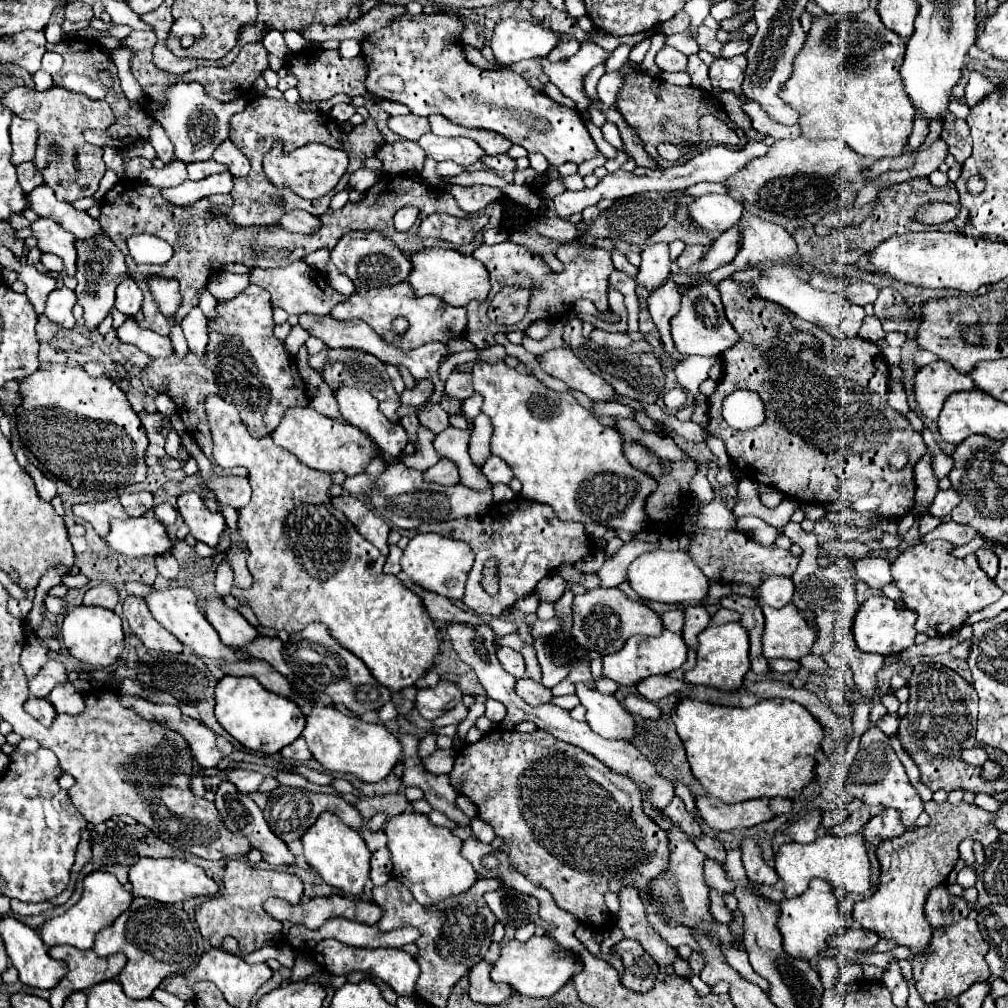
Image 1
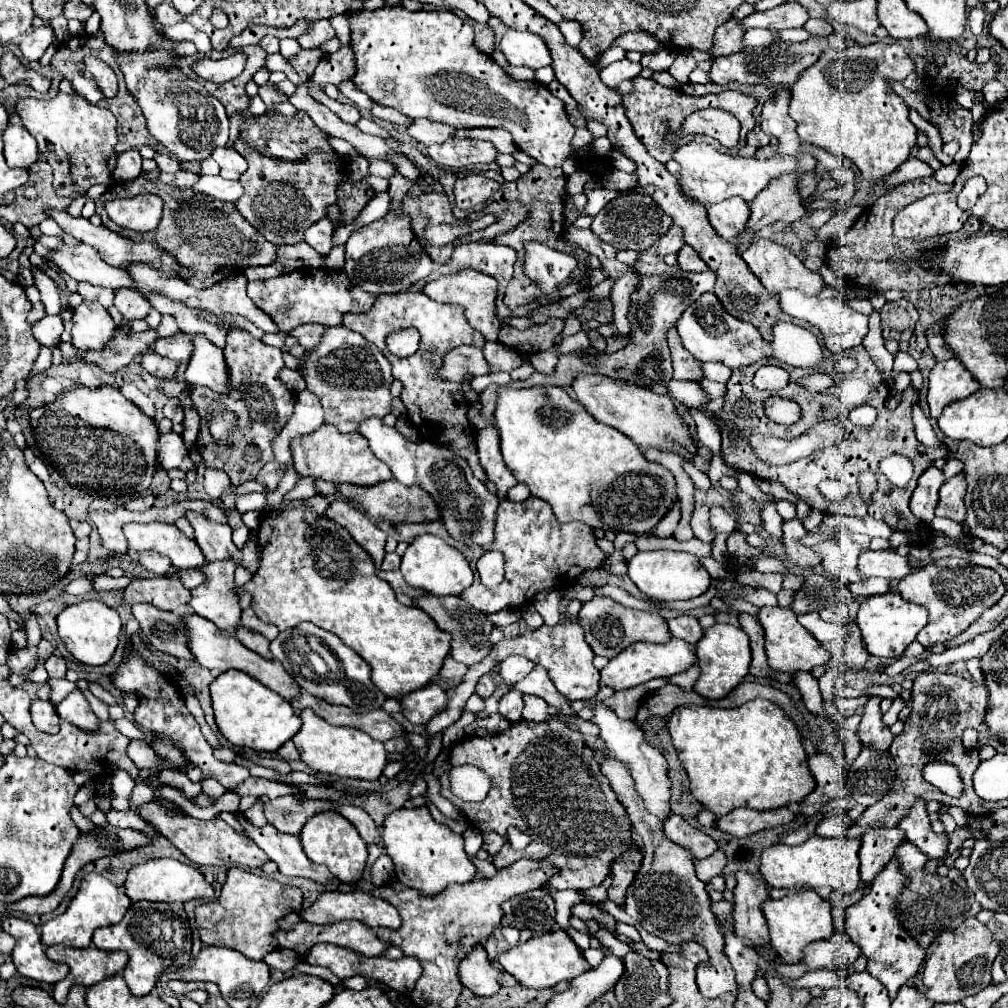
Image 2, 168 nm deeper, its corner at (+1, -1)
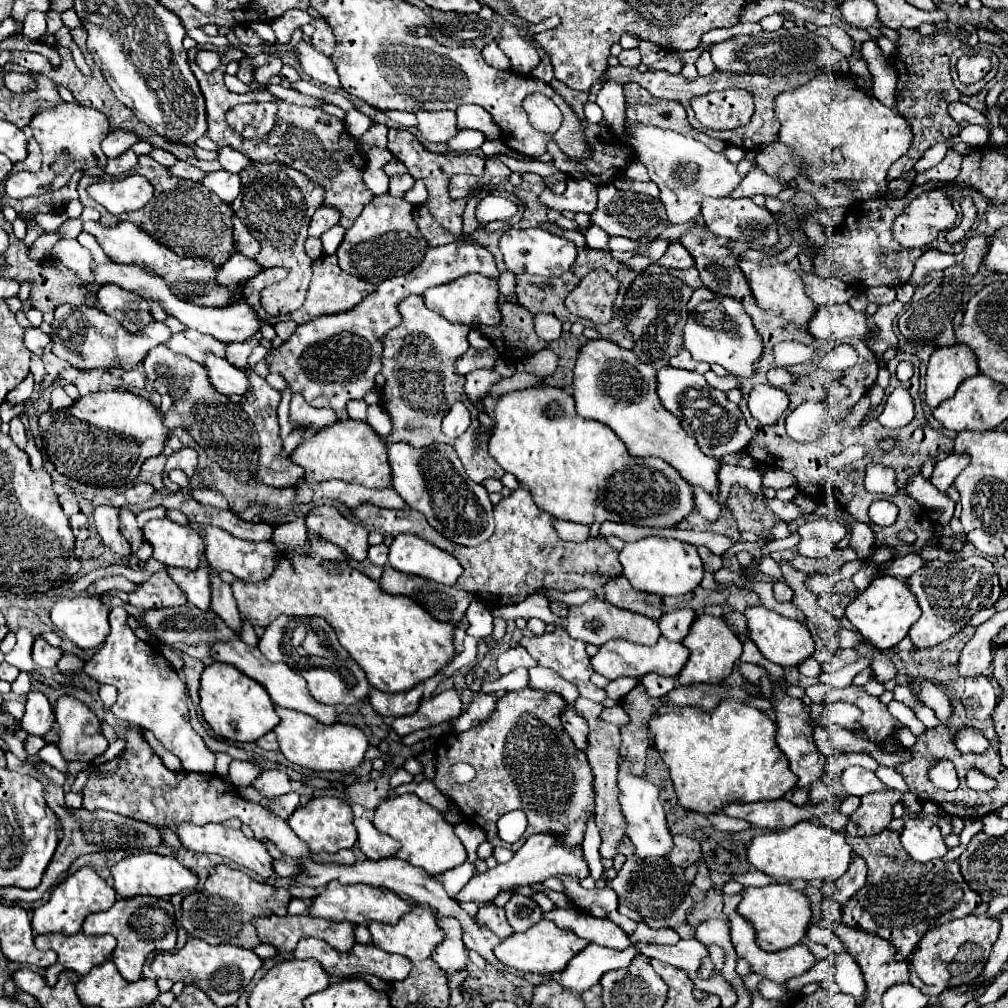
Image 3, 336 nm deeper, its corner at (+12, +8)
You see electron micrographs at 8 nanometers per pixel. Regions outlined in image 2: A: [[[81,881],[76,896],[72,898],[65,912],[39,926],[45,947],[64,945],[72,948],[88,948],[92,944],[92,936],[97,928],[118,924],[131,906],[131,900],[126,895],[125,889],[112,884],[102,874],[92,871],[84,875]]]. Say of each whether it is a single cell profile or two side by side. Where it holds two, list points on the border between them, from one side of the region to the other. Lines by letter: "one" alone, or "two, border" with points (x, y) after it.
A: one

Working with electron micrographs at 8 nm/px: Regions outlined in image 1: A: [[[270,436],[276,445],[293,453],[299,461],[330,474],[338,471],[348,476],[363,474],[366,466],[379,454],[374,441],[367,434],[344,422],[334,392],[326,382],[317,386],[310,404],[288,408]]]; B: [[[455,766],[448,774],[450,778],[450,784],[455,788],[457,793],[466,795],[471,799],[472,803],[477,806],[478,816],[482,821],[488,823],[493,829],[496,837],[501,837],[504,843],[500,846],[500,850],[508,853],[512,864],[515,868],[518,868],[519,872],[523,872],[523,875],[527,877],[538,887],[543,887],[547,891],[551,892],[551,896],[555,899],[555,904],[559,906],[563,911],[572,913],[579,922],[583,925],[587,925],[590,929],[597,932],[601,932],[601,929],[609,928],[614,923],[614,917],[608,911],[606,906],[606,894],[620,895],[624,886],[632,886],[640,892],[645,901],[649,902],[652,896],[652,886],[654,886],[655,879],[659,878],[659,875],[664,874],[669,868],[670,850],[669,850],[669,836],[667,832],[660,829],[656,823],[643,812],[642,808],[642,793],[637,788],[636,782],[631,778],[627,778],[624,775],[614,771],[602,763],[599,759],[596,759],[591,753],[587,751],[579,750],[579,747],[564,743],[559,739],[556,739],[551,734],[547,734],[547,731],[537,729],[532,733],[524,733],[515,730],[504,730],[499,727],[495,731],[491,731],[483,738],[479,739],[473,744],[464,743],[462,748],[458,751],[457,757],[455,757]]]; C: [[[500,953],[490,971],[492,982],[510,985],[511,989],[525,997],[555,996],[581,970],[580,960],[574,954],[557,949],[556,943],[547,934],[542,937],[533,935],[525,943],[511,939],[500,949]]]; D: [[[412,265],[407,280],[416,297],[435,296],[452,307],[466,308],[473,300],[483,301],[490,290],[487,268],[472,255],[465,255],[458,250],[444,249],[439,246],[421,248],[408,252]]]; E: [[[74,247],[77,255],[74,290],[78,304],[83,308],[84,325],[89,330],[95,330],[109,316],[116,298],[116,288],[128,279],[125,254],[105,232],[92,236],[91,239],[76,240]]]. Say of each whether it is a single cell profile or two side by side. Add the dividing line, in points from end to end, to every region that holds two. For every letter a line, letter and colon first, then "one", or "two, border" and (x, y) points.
A: two, border (310, 404), (326, 416), (343, 420)
B: one
C: one
D: one
E: one

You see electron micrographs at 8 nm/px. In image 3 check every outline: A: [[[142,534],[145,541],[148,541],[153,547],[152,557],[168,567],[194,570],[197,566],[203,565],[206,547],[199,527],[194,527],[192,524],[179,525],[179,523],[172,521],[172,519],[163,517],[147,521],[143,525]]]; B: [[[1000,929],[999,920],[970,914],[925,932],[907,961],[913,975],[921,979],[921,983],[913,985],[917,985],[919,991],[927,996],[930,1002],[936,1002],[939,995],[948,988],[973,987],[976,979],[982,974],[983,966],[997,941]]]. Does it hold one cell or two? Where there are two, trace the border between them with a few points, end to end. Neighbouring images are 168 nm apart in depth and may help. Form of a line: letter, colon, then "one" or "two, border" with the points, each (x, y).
A: one
B: one

